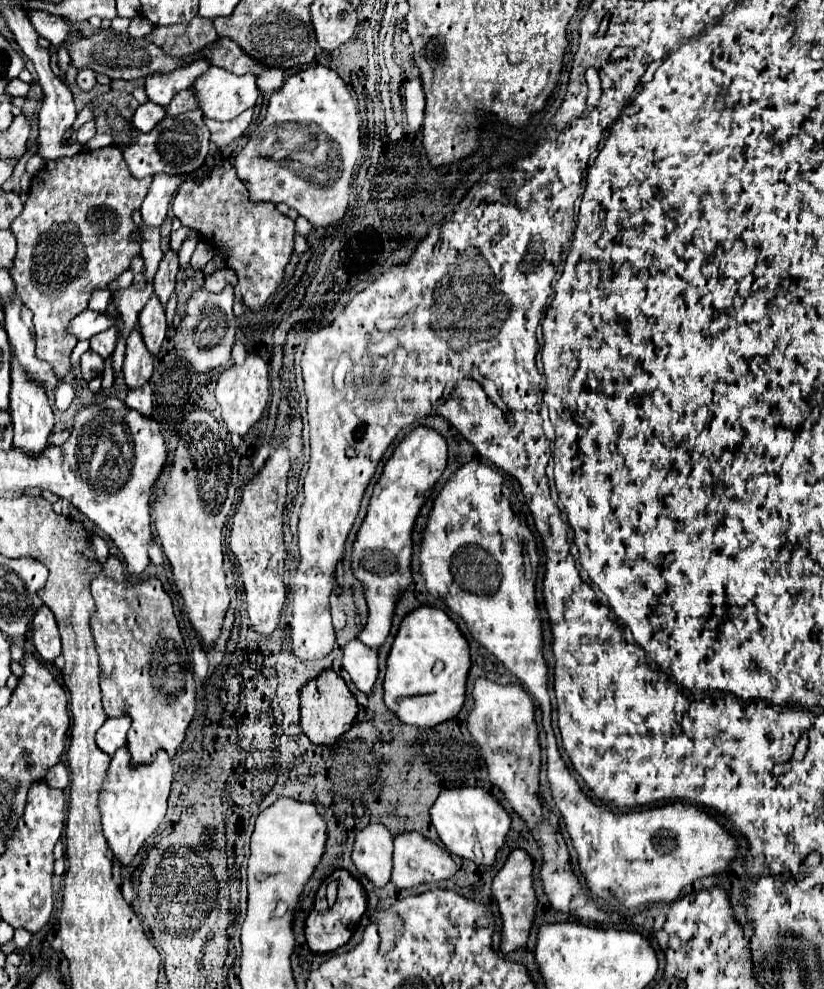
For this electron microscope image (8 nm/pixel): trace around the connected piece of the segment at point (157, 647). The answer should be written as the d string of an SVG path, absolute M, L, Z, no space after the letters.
M112 555L106 559L102 573L92 581L90 589L96 601L96 613L92 615L90 627L100 659L100 689L104 711L108 717L130 715L132 727L128 731L128 749L132 755L132 765L150 763L156 757L158 749L166 749L168 755L174 757L194 715L196 683L190 671L188 651L178 627L178 619L174 615L172 597L166 593L160 579L156 577L140 583L130 583L124 575L122 561Z

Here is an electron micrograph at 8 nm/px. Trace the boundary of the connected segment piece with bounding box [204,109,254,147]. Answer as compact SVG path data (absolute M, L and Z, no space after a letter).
M248 109L244 113L240 113L238 117L230 119L230 121L210 121L210 119L204 119L206 121L206 127L210 129L210 141L218 147L226 147L230 145L234 139L238 139L240 135L246 133L250 121L252 121L252 113L254 109Z

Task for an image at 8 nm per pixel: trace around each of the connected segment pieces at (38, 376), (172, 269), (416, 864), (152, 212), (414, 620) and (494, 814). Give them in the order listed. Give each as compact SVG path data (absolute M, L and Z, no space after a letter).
M20 297L4 299L4 315L4 327L16 361L22 365L22 369L34 383L40 383L46 389L46 393L54 391L60 381L56 379L54 371L50 371L50 365L42 363L42 359L36 357L32 315L22 305Z
M170 247L164 251L164 257L160 261L158 273L154 277L154 293L162 301L162 305L168 301L170 293L176 285L176 273L178 273L178 253L170 251Z
M404 831L394 837L394 855L392 855L392 883L398 889L406 887L416 887L420 883L430 883L430 881L442 881L450 879L456 873L456 865L450 857L448 851L440 849L434 841L426 839L420 833L414 831Z
M154 175L152 187L140 207L142 213L142 221L148 227L160 227L166 219L168 213L168 205L172 199L172 193L178 189L182 181L182 175L170 177L170 175Z
M422 605L402 619L394 637L382 683L384 703L404 723L434 727L462 709L468 669L470 647L456 623L442 609Z
M480 787L442 789L430 809L430 817L446 849L478 865L492 865L510 829L510 817L504 811L504 807L488 791Z

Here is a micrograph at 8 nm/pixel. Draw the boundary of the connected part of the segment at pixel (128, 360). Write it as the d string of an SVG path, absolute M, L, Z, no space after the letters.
M138 323L128 335L126 341L126 355L124 355L124 381L128 389L140 387L152 375L152 355L146 351L146 343L142 343L142 333L138 331Z

